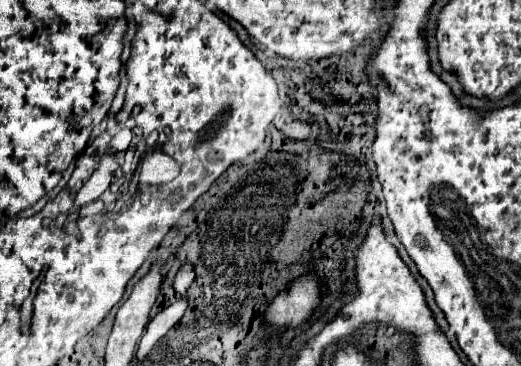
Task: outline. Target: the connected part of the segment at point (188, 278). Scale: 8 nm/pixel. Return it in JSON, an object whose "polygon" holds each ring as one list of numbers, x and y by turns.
{"polygon":[[186,262,186,264,180,266,180,270,178,270,172,286,174,286,174,290,176,290,178,294,186,294,188,288,190,288,190,284,194,282,194,278,196,278,196,274,194,274,194,264]]}

